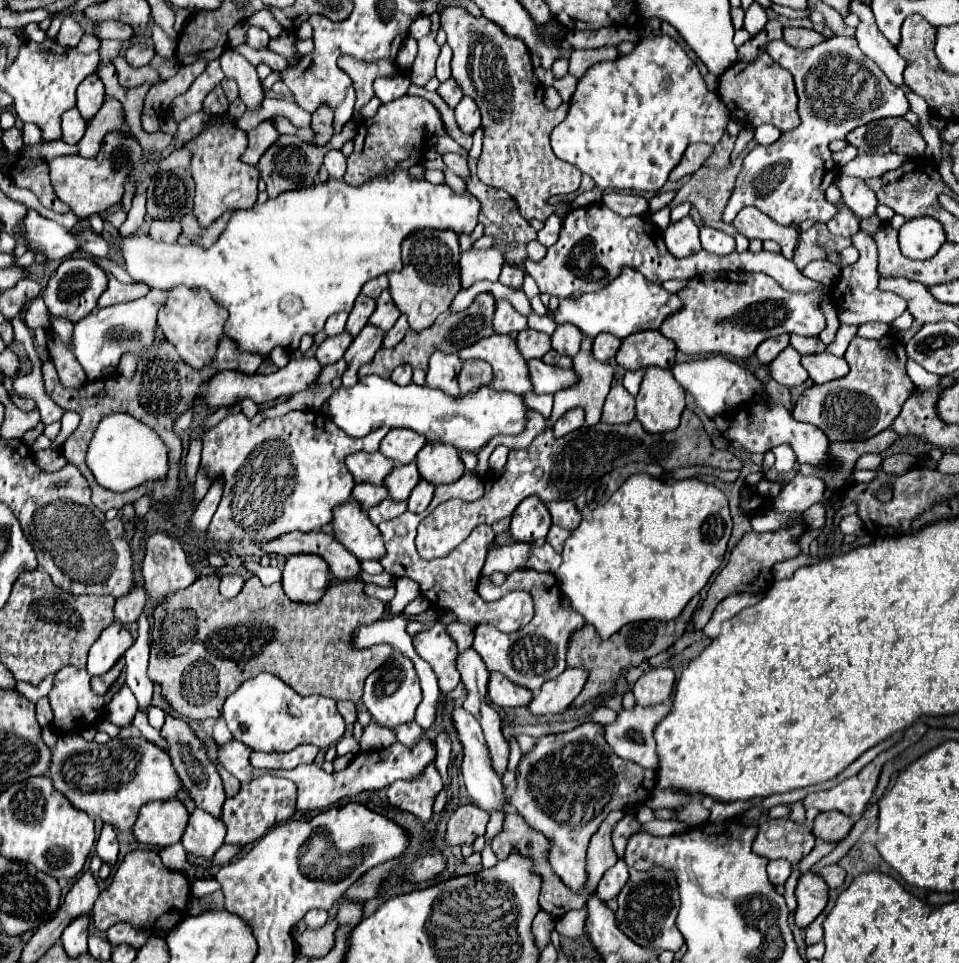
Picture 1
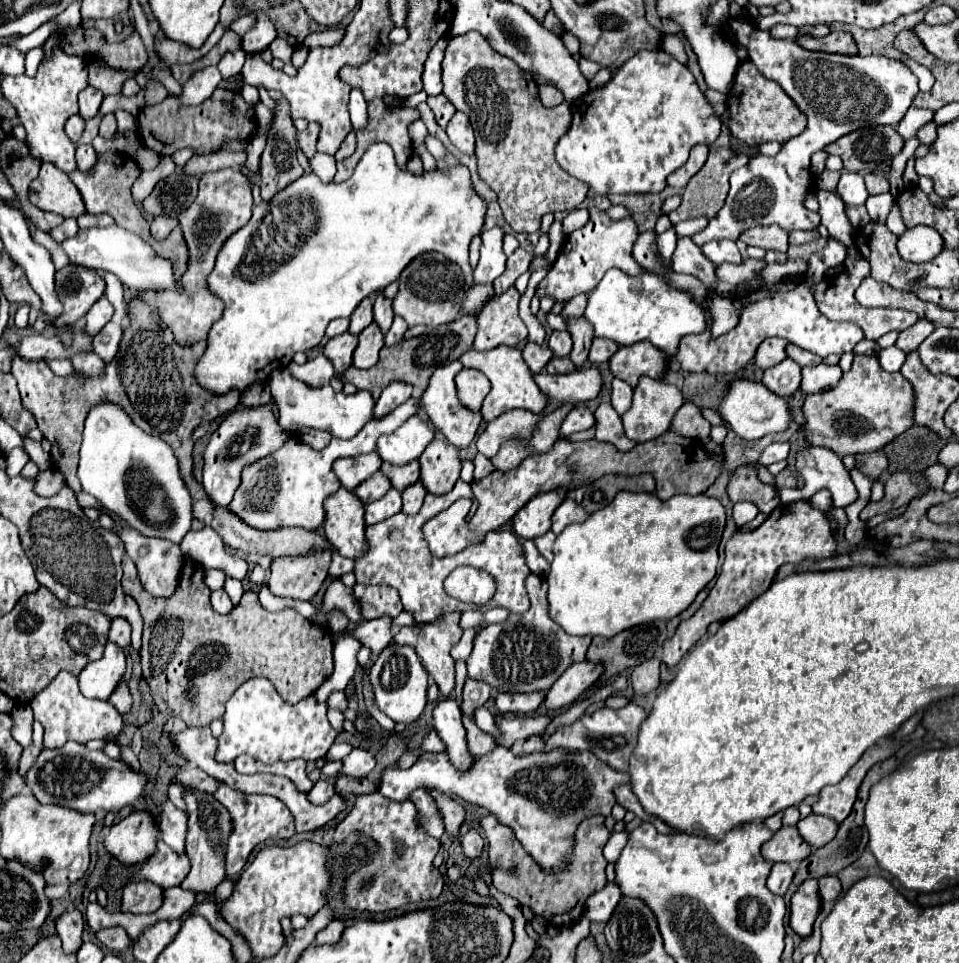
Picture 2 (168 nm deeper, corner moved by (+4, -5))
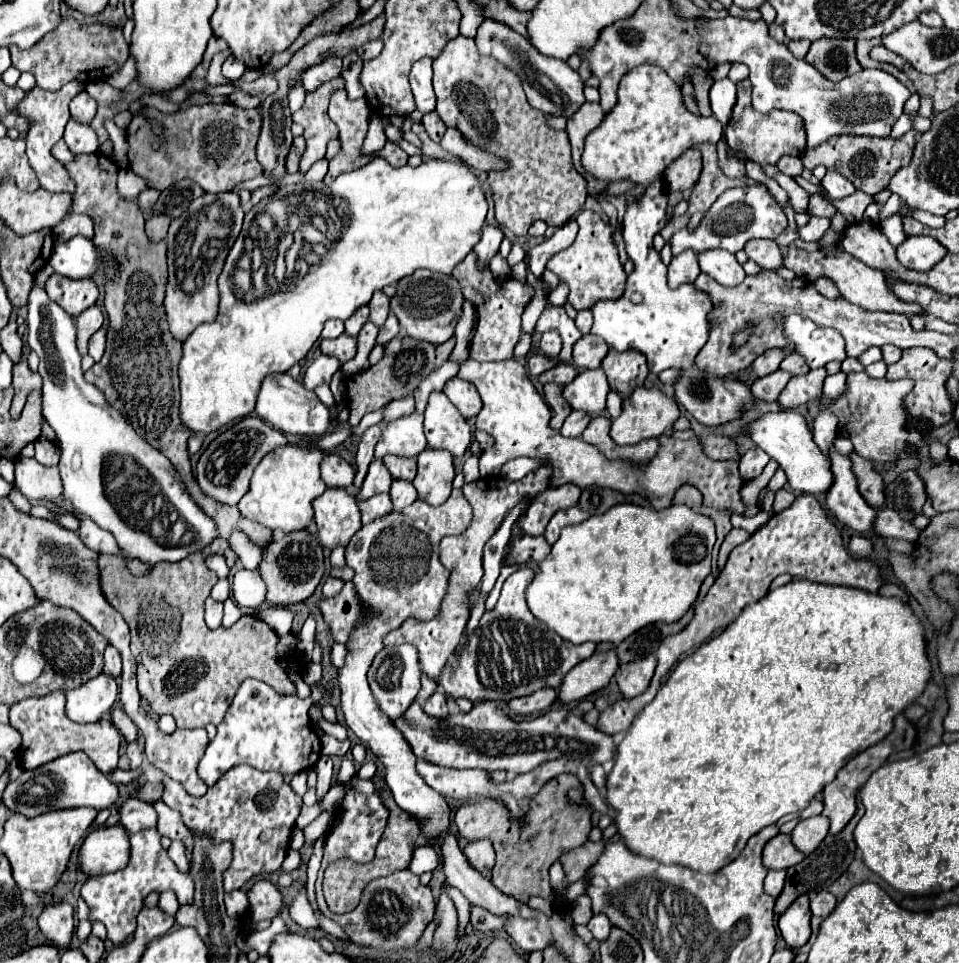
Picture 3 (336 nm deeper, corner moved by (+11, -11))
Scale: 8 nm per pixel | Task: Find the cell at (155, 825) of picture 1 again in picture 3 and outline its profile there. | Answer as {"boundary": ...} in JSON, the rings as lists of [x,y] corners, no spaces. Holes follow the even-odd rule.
{"boundary":[[[122,826],[98,828],[90,832],[80,846],[80,868],[86,876],[102,876],[122,870],[130,860],[128,832]]]}

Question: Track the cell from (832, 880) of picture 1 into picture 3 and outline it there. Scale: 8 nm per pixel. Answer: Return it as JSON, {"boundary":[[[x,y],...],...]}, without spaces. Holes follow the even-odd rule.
{"boundary":[[[822,890],[822,892],[818,892],[818,894],[810,900],[810,908],[812,908],[812,914],[814,914],[814,916],[826,918],[826,916],[836,908],[836,898],[834,898],[830,892]]]}

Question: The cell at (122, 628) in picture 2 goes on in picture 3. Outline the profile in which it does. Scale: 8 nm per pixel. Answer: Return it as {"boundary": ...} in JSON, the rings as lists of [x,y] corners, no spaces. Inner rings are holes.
{"boundary":[[[108,646],[106,652],[104,652],[104,672],[106,672],[106,676],[118,678],[120,676],[120,670],[122,670],[120,654],[114,650],[114,646]]]}

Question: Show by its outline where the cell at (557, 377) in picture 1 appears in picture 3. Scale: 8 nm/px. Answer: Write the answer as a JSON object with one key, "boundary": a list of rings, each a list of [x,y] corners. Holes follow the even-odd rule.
{"boundary":[[[582,370],[574,382],[564,386],[564,398],[572,408],[584,410],[592,416],[606,410],[606,396],[610,392],[606,374],[598,370]]]}

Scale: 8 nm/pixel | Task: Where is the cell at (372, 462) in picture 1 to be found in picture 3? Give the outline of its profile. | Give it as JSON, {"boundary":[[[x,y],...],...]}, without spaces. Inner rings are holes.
{"boundary":[[[326,454],[322,458],[320,474],[328,488],[348,488],[354,482],[354,468],[336,454]]]}

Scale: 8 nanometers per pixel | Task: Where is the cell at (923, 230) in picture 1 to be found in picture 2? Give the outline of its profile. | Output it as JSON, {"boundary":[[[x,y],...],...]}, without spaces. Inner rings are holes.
{"boundary":[[[913,226],[899,236],[897,248],[907,262],[929,262],[943,250],[943,238],[929,226]]]}

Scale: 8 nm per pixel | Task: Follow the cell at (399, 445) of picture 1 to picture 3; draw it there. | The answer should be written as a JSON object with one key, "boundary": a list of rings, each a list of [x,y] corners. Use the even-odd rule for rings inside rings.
{"boundary":[[[412,412],[410,416],[402,416],[386,424],[376,444],[374,458],[384,458],[386,454],[416,458],[428,446],[426,436],[422,432],[422,420],[424,420],[424,414]]]}

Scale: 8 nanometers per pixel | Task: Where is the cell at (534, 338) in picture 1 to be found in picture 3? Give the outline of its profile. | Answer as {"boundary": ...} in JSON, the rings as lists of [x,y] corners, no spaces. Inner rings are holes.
{"boundary":[[[530,354],[530,356],[528,356],[528,374],[538,378],[542,372],[554,368],[554,362],[556,362],[556,360],[552,360],[552,358],[548,358],[548,356],[542,356],[542,354]]]}

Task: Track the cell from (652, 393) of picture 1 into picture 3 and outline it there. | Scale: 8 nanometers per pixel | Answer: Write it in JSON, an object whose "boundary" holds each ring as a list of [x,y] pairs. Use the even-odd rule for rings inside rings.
{"boundary":[[[636,388],[632,396],[622,404],[622,414],[616,420],[612,420],[610,438],[616,444],[636,444],[640,440],[658,438],[666,432],[666,428],[670,430],[670,426],[676,422],[678,416],[680,416],[678,404],[666,394],[662,394],[658,388],[650,388],[650,390]]]}

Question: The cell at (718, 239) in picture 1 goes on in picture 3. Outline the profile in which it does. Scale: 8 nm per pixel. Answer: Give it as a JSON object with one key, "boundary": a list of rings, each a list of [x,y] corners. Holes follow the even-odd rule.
{"boundary":[[[706,250],[698,254],[698,262],[700,262],[700,270],[712,276],[722,286],[736,286],[746,276],[736,256],[726,250]]]}

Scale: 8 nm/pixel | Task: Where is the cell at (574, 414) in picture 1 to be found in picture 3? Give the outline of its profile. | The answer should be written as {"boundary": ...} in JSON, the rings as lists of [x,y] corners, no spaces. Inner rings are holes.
{"boundary":[[[572,410],[572,414],[566,418],[564,426],[562,426],[562,436],[570,436],[570,438],[578,438],[582,436],[582,432],[586,430],[588,422],[590,422],[590,414],[582,412],[582,410]]]}

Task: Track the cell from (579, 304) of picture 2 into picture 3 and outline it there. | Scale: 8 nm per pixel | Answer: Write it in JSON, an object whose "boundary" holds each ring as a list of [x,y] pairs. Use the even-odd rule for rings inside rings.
{"boundary":[[[580,310],[580,312],[578,312],[578,316],[576,316],[576,326],[578,326],[578,330],[580,330],[582,334],[588,334],[588,332],[590,332],[592,322],[594,322],[594,318],[592,318],[592,312],[590,312],[590,310]]]}

